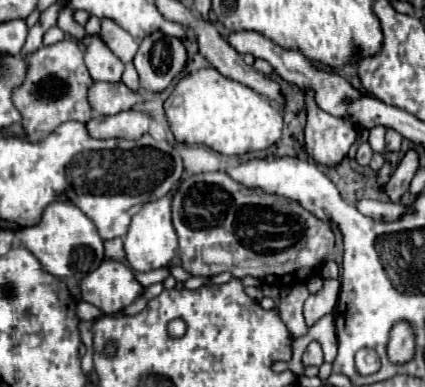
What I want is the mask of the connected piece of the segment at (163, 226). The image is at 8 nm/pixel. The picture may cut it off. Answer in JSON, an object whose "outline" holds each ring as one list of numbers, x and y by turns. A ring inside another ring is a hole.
{"outline":[[175,190,159,200,147,202,131,220,129,232,125,236,125,254,127,254,127,264,135,272,151,272,161,266,169,266,171,258,177,252,177,234,175,234,173,220,171,220,173,194,175,194]]}

